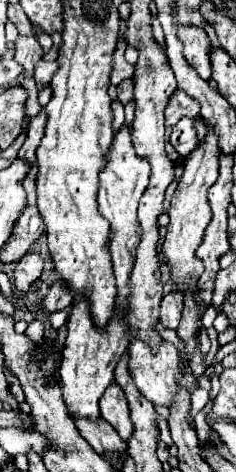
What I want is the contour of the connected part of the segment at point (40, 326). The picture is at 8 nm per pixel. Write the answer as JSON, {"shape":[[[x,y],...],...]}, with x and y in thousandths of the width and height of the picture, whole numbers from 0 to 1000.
{"shape":[[[140,678],[114,699],[106,710],[144,727],[174,729],[186,722],[186,701],[195,686],[178,678]]]}

